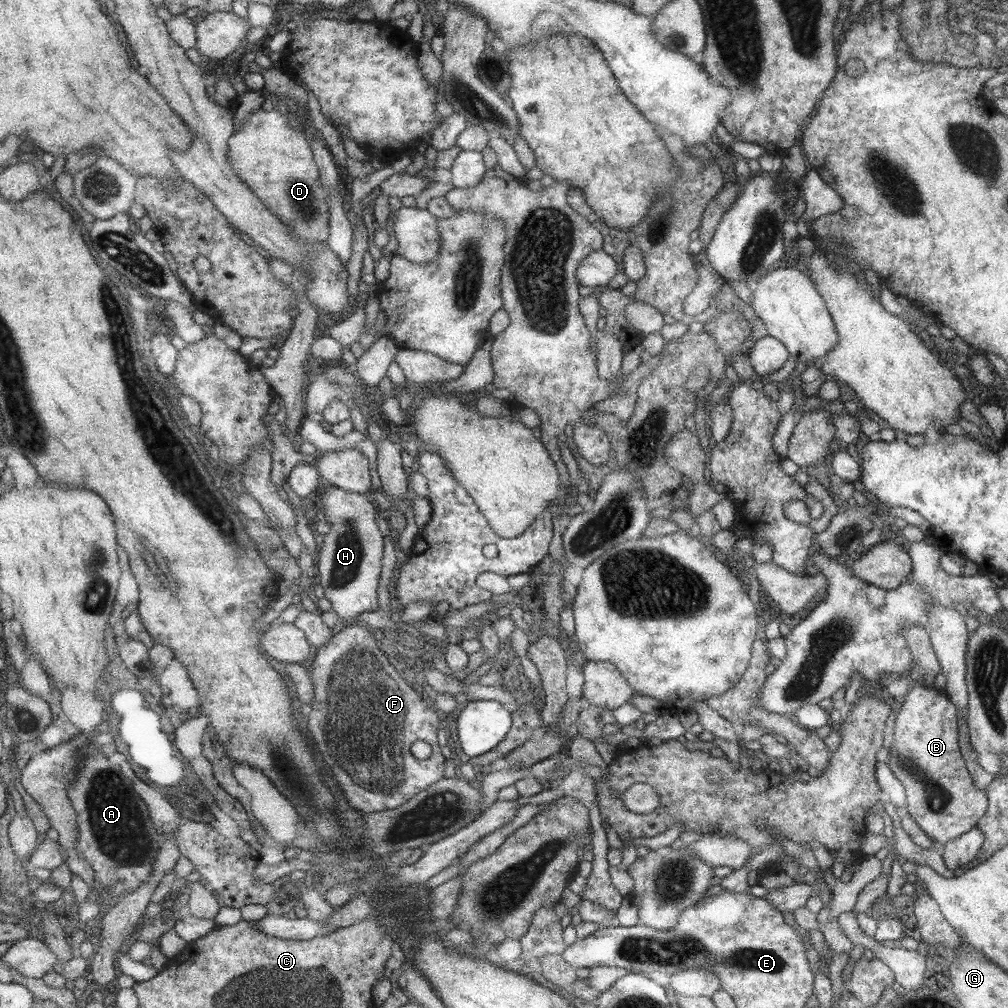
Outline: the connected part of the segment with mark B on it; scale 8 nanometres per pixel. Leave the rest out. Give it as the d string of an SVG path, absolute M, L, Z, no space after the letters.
M912 676L911 685L900 701L901 708L894 720L892 742L888 747L887 766L905 790L904 813L933 841L933 847L940 849L947 841L954 841L955 838L977 826L987 809L986 789L975 790L971 777L965 769L957 743L957 722L955 721L957 707L943 694L943 691L926 687L921 683L921 679Z

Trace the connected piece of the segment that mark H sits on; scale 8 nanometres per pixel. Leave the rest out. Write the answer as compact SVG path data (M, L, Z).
M335 485L321 494L322 508L318 512L330 523L330 531L318 553L316 578L324 588L324 597L340 616L340 628L355 624L361 612L373 612L380 607L378 590L384 567L385 538L377 524L377 510L371 499L366 493L348 491Z

